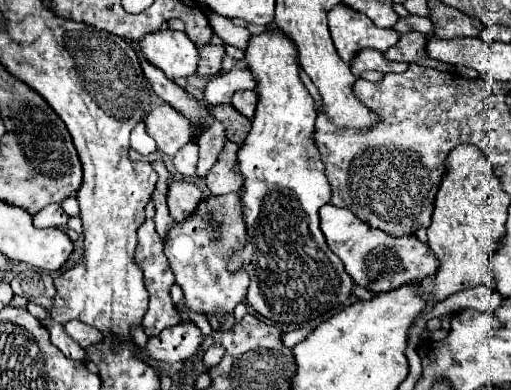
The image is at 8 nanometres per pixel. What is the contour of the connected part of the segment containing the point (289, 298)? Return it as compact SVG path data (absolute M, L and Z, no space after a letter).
M275 25L267 27L261 35L251 35L247 41L245 61L257 81L257 111L253 117L253 127L237 153L237 169L243 175L243 211L247 221L247 245L243 251L235 253L229 261L229 269L237 271L245 267L251 275L251 285L247 291L249 305L263 317L277 323L305 325L325 311L341 307L351 295L353 279L347 275L341 259L327 247L325 237L319 229L319 207L329 203L331 187L323 173L323 163L311 141L315 129L317 109L299 77L299 53L293 41Z

